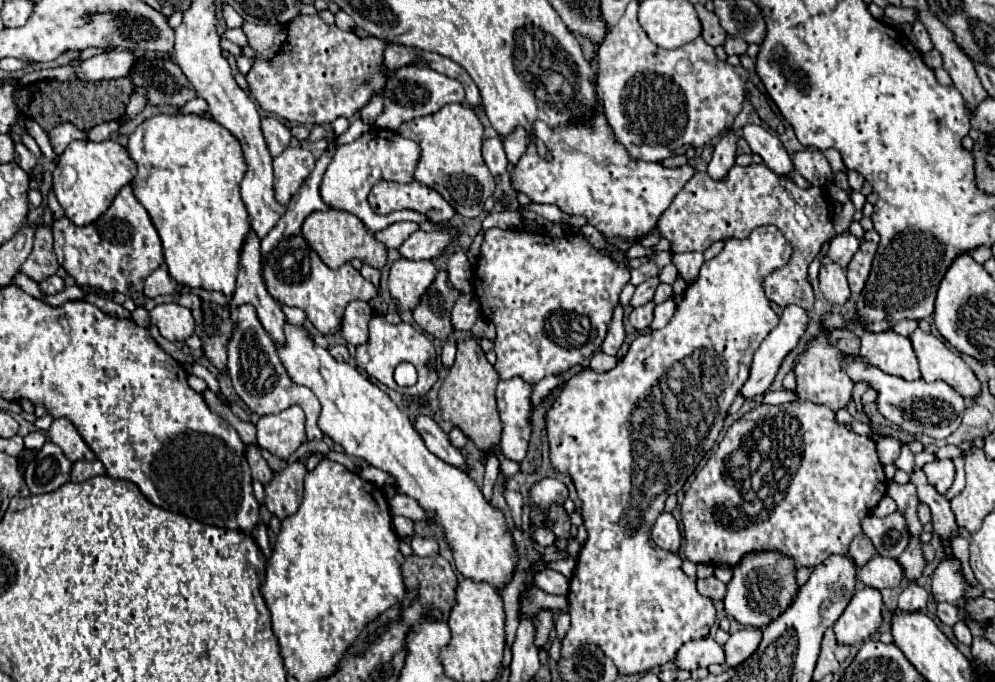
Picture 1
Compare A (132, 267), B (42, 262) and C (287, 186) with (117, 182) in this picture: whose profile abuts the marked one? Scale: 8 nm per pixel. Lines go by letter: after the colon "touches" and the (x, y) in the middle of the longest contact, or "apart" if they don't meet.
A: touches (101, 215)
B: apart
C: apart

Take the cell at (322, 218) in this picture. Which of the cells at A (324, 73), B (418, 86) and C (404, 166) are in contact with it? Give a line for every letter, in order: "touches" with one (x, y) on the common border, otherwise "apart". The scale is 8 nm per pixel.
A: apart
B: apart
C: touches (356, 217)

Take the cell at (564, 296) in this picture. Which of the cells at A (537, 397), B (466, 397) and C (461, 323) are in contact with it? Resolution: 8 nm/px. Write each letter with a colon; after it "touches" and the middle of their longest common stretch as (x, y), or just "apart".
A: touches (545, 377)
B: touches (496, 372)
C: touches (478, 303)

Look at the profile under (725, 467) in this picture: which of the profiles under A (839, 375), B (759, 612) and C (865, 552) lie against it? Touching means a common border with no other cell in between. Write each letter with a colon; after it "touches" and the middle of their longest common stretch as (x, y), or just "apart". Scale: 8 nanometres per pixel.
A: touches (819, 404)
B: touches (767, 551)
C: touches (851, 541)

